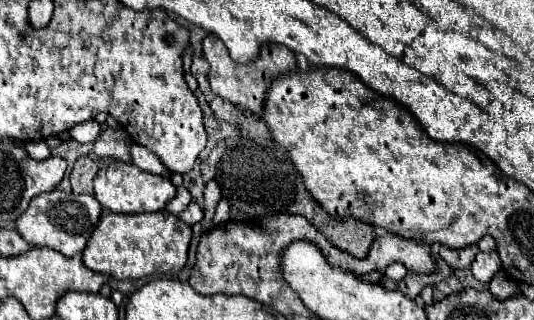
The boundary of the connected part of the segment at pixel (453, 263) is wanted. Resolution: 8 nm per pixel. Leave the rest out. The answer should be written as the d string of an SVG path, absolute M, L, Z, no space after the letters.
M440 245L438 253L440 253L440 257L444 257L444 261L448 261L450 267L468 269L478 253L478 245L470 245L470 247L462 247L462 249L450 249L450 247Z

